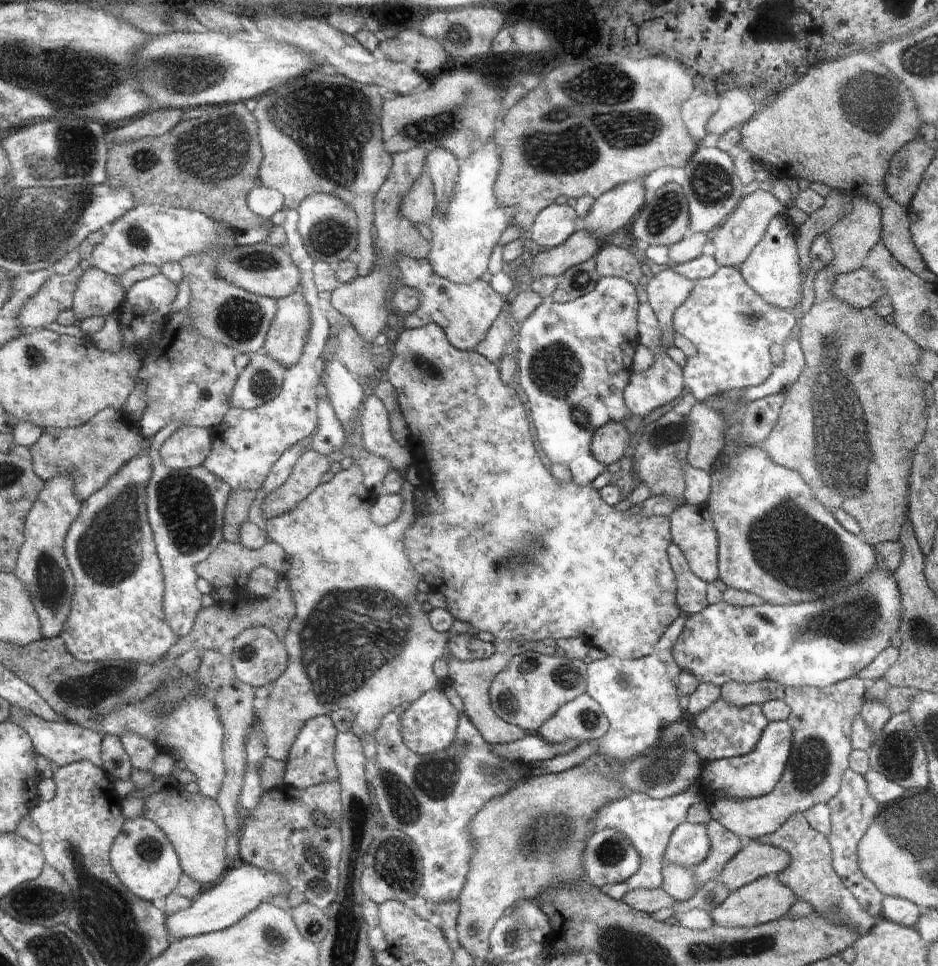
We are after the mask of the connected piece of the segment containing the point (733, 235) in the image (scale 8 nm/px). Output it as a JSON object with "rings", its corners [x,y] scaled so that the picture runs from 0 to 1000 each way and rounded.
{"rings":[[[806,196],[801,201],[791,204],[787,213],[779,219],[776,226],[763,238],[758,240],[757,248],[763,254],[762,268],[765,275],[789,277],[789,274],[804,259],[804,255],[814,246],[821,228],[825,224],[835,220],[838,220],[845,230],[849,230],[849,233],[858,231],[862,225],[861,222],[849,213],[838,216],[836,211],[821,198]]]}

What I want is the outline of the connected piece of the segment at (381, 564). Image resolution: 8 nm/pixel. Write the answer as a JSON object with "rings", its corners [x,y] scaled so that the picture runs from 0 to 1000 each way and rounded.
{"rings":[[[377,479],[370,487],[364,487],[358,490],[354,497],[341,502],[326,514],[313,528],[309,528],[309,531],[299,532],[297,535],[289,536],[284,540],[284,551],[287,559],[294,561],[294,563],[301,565],[305,569],[307,576],[310,579],[309,588],[304,592],[305,596],[310,599],[310,609],[312,615],[316,615],[316,627],[320,627],[320,636],[316,636],[316,644],[311,644],[311,654],[306,656],[303,660],[303,665],[306,666],[307,673],[311,673],[311,689],[307,689],[305,696],[301,701],[289,707],[288,717],[286,718],[286,727],[284,727],[284,733],[281,739],[273,745],[281,756],[281,763],[284,764],[284,782],[292,787],[299,787],[299,789],[304,789],[307,785],[307,780],[313,766],[316,766],[317,760],[320,755],[327,746],[332,746],[335,742],[340,741],[351,741],[356,735],[361,735],[362,733],[369,733],[376,737],[378,741],[378,757],[382,764],[386,762],[391,763],[392,760],[398,762],[401,755],[405,754],[408,749],[408,743],[413,741],[414,738],[418,737],[420,731],[429,729],[429,727],[443,727],[447,725],[451,718],[458,716],[461,713],[466,711],[465,699],[463,699],[463,685],[469,683],[469,681],[478,681],[478,692],[480,692],[480,698],[477,702],[472,703],[473,708],[477,710],[482,710],[486,716],[493,723],[495,729],[495,737],[506,748],[506,753],[511,756],[511,759],[515,761],[521,770],[544,770],[544,768],[550,768],[554,764],[562,762],[562,757],[552,754],[552,752],[545,751],[544,748],[537,747],[527,735],[525,735],[521,714],[525,705],[533,694],[537,694],[537,689],[552,677],[559,674],[571,674],[579,678],[591,678],[593,671],[591,669],[582,669],[578,665],[576,667],[569,667],[569,665],[548,665],[548,663],[533,663],[533,660],[516,657],[514,661],[517,664],[522,664],[525,669],[527,669],[527,675],[521,681],[507,681],[505,683],[491,683],[486,681],[479,670],[481,660],[486,658],[488,655],[481,653],[473,653],[473,660],[471,660],[470,654],[465,654],[458,644],[456,644],[456,636],[450,631],[450,625],[443,623],[443,615],[446,615],[446,602],[449,602],[451,598],[443,592],[442,586],[438,582],[438,571],[434,567],[434,553],[435,549],[439,549],[439,545],[442,543],[442,526],[441,526],[441,510],[437,507],[437,524],[435,528],[430,528],[431,534],[424,534],[424,538],[420,538],[416,542],[409,543],[401,541],[398,534],[394,534],[394,518],[392,518],[392,507],[386,503],[386,482],[384,480]]]}

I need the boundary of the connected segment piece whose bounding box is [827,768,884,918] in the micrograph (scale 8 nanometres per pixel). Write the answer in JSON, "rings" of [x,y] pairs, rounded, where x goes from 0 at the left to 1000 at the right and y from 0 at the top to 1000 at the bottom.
{"rings":[[[904,795],[899,801],[898,816],[894,817],[894,821],[886,829],[883,829],[882,833],[886,841],[885,863],[882,864],[882,867],[887,883],[887,898],[900,917],[915,932],[915,936],[921,940],[921,944],[925,944],[930,950],[936,950],[939,947],[939,934],[942,925],[919,905],[917,892],[915,892],[914,876],[940,834],[932,828],[929,822],[925,822],[923,805],[913,801],[907,795]]]}

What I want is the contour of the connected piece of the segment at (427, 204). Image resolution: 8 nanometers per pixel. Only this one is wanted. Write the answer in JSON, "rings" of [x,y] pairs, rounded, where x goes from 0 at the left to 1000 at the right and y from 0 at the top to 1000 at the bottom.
{"rings":[[[450,178],[446,186],[441,188],[439,197],[431,205],[430,222],[442,232],[456,232],[463,224],[464,197],[462,188]]]}

